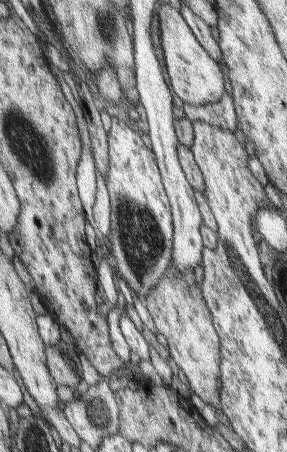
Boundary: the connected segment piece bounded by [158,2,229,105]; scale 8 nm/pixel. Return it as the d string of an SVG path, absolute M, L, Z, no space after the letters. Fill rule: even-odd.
M166 2L161 5L158 15L165 67L171 81L171 89L184 103L205 105L220 102L229 88L223 66L213 59L195 37L180 8L175 8Z

